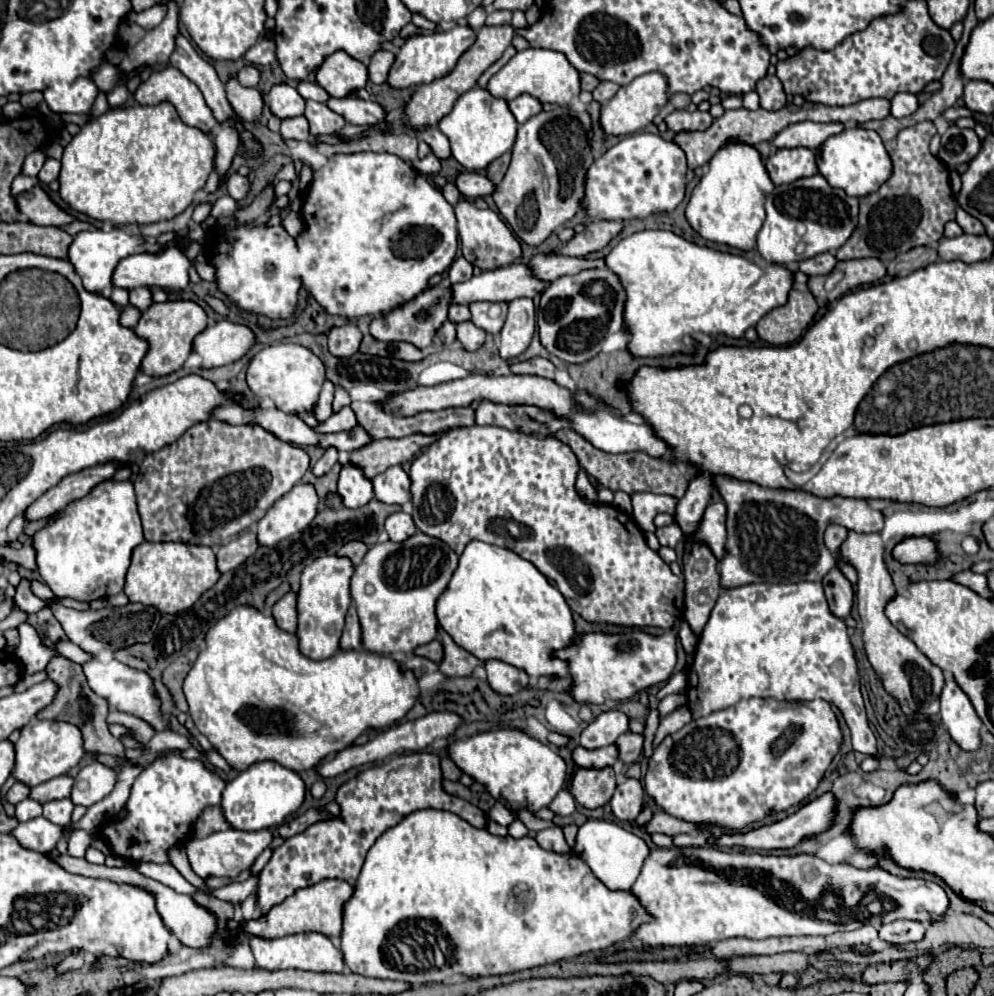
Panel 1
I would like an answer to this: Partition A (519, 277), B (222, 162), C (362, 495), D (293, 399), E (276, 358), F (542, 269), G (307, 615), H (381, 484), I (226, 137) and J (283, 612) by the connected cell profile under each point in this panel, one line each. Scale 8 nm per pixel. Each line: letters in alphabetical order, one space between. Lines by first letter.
A
B I
C
D E
F
G
H
J

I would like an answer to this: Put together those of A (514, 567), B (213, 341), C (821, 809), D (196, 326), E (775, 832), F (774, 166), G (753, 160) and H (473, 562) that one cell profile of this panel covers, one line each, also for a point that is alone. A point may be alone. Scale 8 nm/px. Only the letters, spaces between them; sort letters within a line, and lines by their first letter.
A H
B
C E
D
F
G

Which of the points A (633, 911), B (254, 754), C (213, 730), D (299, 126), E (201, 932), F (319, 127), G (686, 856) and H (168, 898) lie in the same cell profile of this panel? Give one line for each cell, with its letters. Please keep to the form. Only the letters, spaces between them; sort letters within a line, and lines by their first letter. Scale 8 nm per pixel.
A
B C
D
E H
F
G

